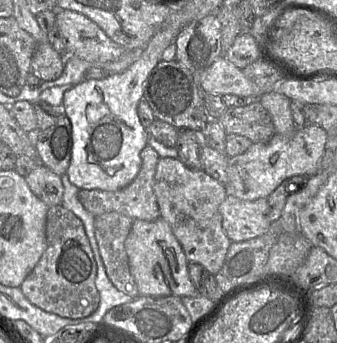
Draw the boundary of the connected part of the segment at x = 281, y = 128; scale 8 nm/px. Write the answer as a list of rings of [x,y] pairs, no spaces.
[[[278,92],[264,93],[259,102],[269,113],[275,133],[284,137],[292,137],[297,130],[294,123],[291,100],[284,94]]]

